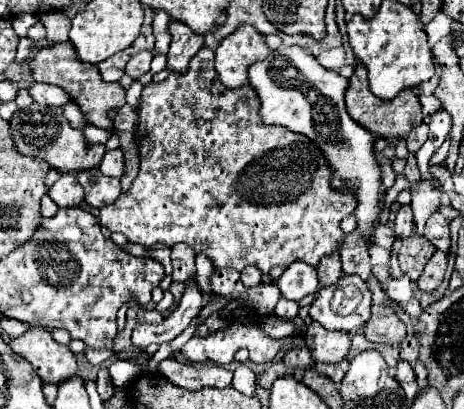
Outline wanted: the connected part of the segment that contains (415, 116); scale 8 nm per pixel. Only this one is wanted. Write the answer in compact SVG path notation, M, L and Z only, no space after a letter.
M363 64L355 66L353 76L349 78L349 88L345 92L345 104L347 104L347 112L369 132L375 132L377 136L385 136L385 138L407 138L407 132L423 122L421 116L421 104L415 96L415 92L411 88L401 90L393 100L381 100L377 98L371 90L369 90L369 82L367 82L367 70Z

